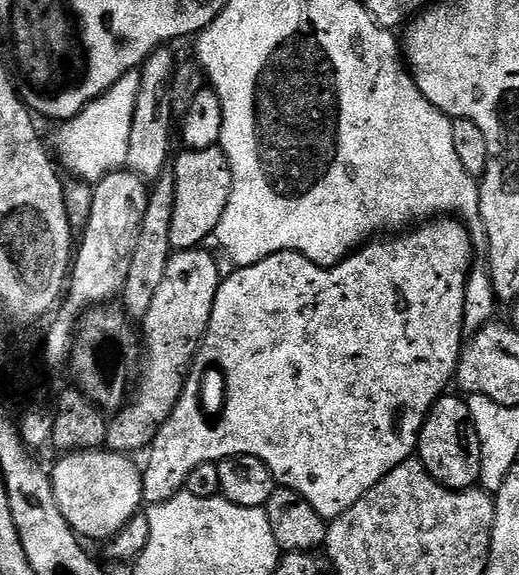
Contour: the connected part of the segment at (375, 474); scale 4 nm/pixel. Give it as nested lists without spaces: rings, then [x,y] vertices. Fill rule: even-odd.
[[[434,217],[404,233],[370,241],[358,247],[352,255],[348,255],[333,267],[320,267],[319,264],[312,263],[306,255],[300,255],[297,251],[284,251],[275,253],[250,267],[237,267],[230,275],[228,272],[222,278],[217,290],[215,305],[211,309],[209,328],[201,343],[202,352],[218,355],[222,363],[231,367],[231,377],[227,380],[227,393],[231,397],[228,415],[225,415],[225,423],[221,423],[217,431],[205,427],[205,423],[201,423],[201,415],[197,415],[195,381],[192,377],[185,380],[185,388],[171,417],[167,417],[167,421],[153,438],[152,447],[148,448],[149,460],[143,463],[141,477],[145,494],[144,502],[152,505],[167,502],[175,497],[186,486],[185,478],[204,463],[216,465],[223,459],[250,455],[263,461],[263,465],[267,465],[267,469],[280,486],[307,497],[307,501],[311,501],[319,517],[332,521],[347,513],[347,509],[351,509],[351,505],[355,505],[355,501],[359,501],[359,497],[366,495],[376,483],[383,481],[383,477],[387,477],[391,469],[395,469],[403,461],[414,458],[425,418],[429,415],[430,409],[436,405],[437,400],[446,394],[448,387],[445,386],[454,382],[457,363],[461,359],[463,350],[461,330],[465,327],[469,272],[475,263],[473,254],[475,254],[473,236],[469,234],[468,226],[462,220],[456,217]]]

